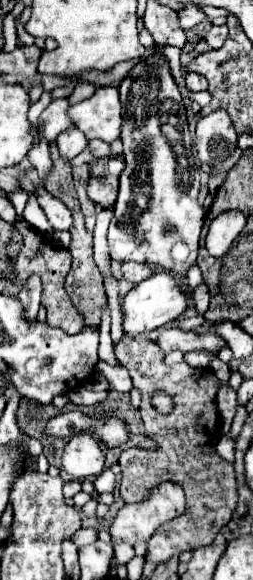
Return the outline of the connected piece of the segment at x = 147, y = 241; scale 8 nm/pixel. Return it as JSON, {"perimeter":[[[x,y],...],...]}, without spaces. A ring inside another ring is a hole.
{"perimeter":[[[160,46],[126,74],[118,90],[124,110],[126,168],[108,230],[110,256],[116,262],[146,262],[184,276],[196,262],[206,210],[198,204],[200,162],[194,154],[186,110]]]}

